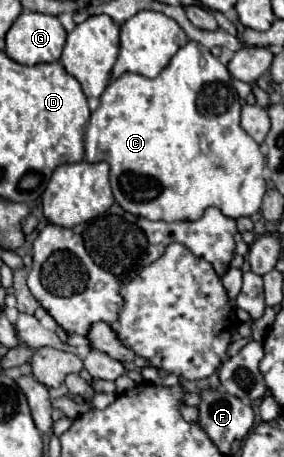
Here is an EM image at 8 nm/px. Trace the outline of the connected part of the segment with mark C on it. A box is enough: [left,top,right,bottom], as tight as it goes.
[84,42,265,222]

